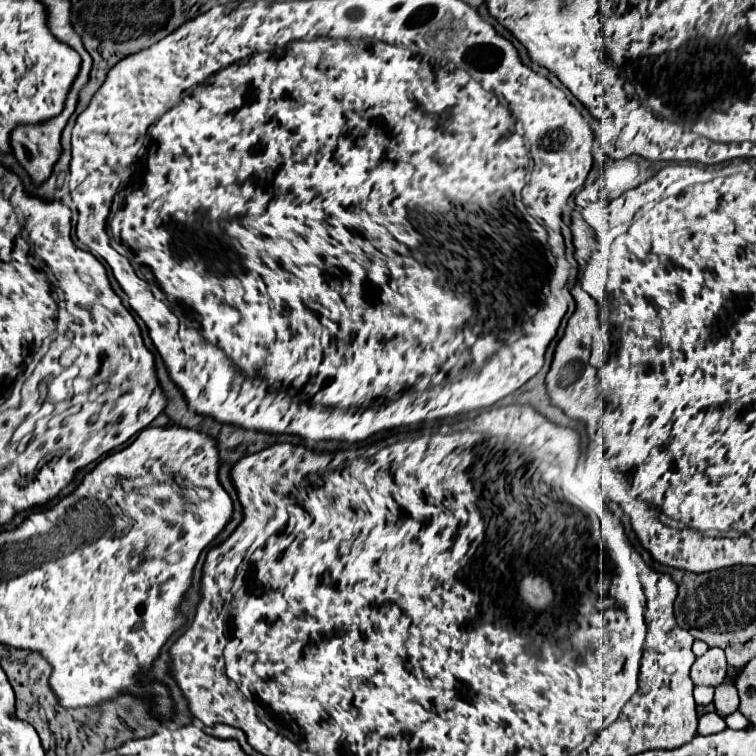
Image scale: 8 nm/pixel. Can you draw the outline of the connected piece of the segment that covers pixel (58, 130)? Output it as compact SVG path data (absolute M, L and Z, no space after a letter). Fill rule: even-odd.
M70 93L68 95L68 101L66 101L66 107L64 111L56 117L56 119L50 119L42 125L24 125L24 127L16 127L16 131L12 133L12 147L14 147L14 155L18 157L18 163L24 167L24 171L30 175L32 183L34 185L42 185L44 181L50 179L52 171L54 171L54 165L58 163L60 155L62 155L62 145L60 145L60 135L62 135L62 129L66 127L70 115L74 113L76 109L76 99L78 99L80 93Z

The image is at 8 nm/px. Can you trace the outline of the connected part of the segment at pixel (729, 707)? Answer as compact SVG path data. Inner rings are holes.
M723 682L715 688L713 703L717 704L717 714L723 719L738 710L739 696L736 688L729 682Z

